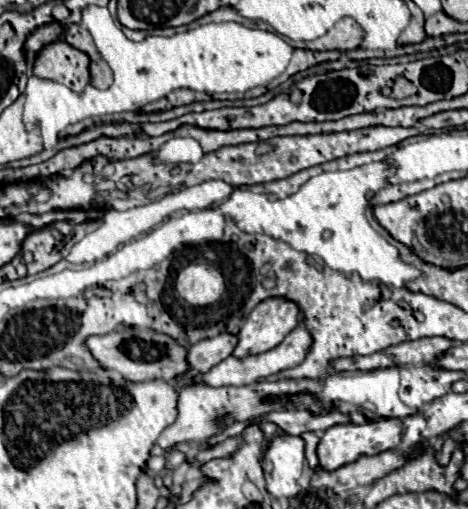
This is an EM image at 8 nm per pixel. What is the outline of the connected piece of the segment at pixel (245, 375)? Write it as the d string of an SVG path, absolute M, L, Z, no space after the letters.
M300 322L286 338L282 344L278 344L276 348L264 352L264 354L256 354L256 356L246 356L246 358L236 358L236 356L228 356L226 360L222 360L220 364L216 364L214 368L210 368L208 372L200 374L198 378L194 378L194 382L202 382L206 386L214 386L214 388L220 388L220 386L246 386L246 384L254 384L266 376L272 376L280 370L286 370L286 368L294 368L298 366L306 354L310 352L310 346L312 346L312 334L308 332L308 328Z

